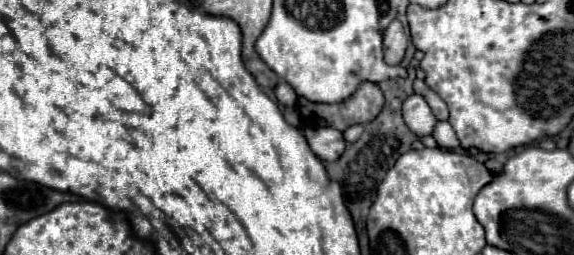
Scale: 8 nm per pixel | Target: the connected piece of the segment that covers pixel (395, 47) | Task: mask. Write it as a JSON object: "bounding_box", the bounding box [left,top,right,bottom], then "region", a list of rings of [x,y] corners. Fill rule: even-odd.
{"bounding_box":[383,19,407,65],"region":[[[395,19],[383,35],[383,49],[385,49],[385,63],[389,65],[399,65],[405,57],[405,49],[407,49],[407,35],[403,31],[403,25],[399,23],[399,19]]]}

